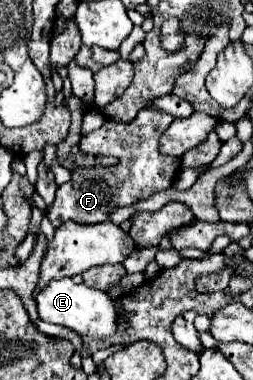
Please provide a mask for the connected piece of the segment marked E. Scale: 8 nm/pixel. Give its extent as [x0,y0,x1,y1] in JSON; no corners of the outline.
[33,277,117,337]

